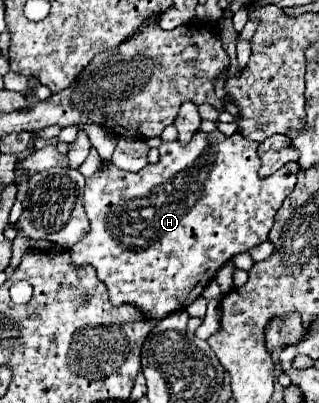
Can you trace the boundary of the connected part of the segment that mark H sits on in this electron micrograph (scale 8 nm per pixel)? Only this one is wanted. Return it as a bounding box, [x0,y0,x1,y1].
[70,130,300,320]

